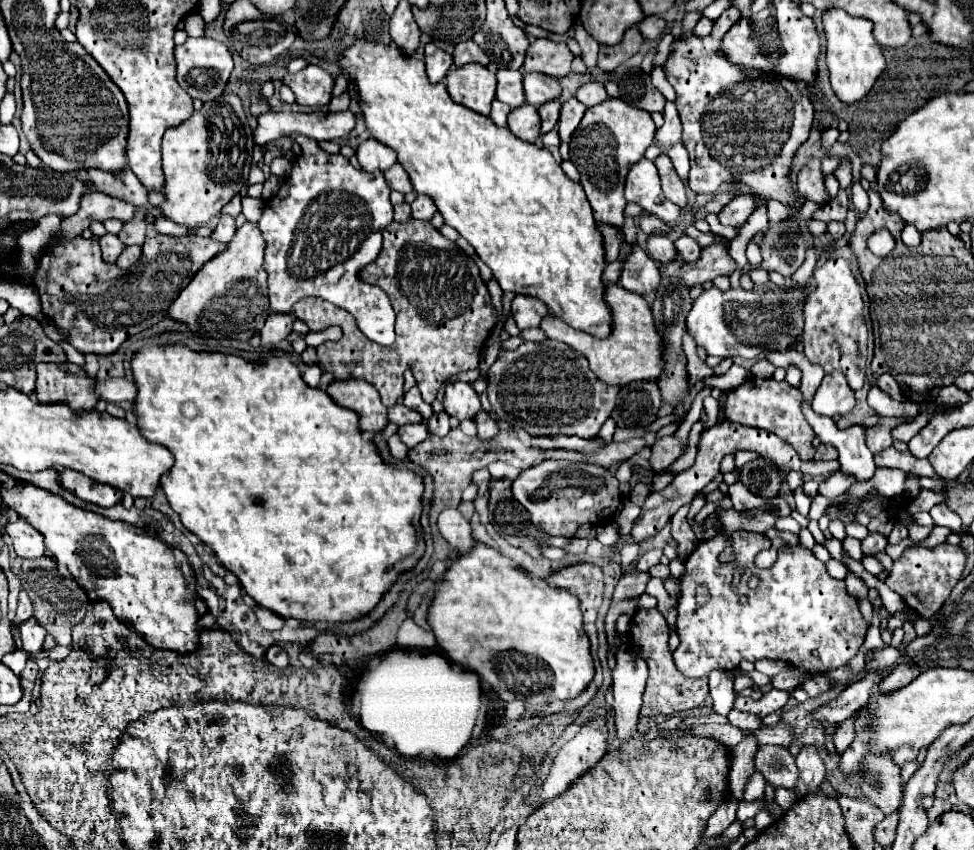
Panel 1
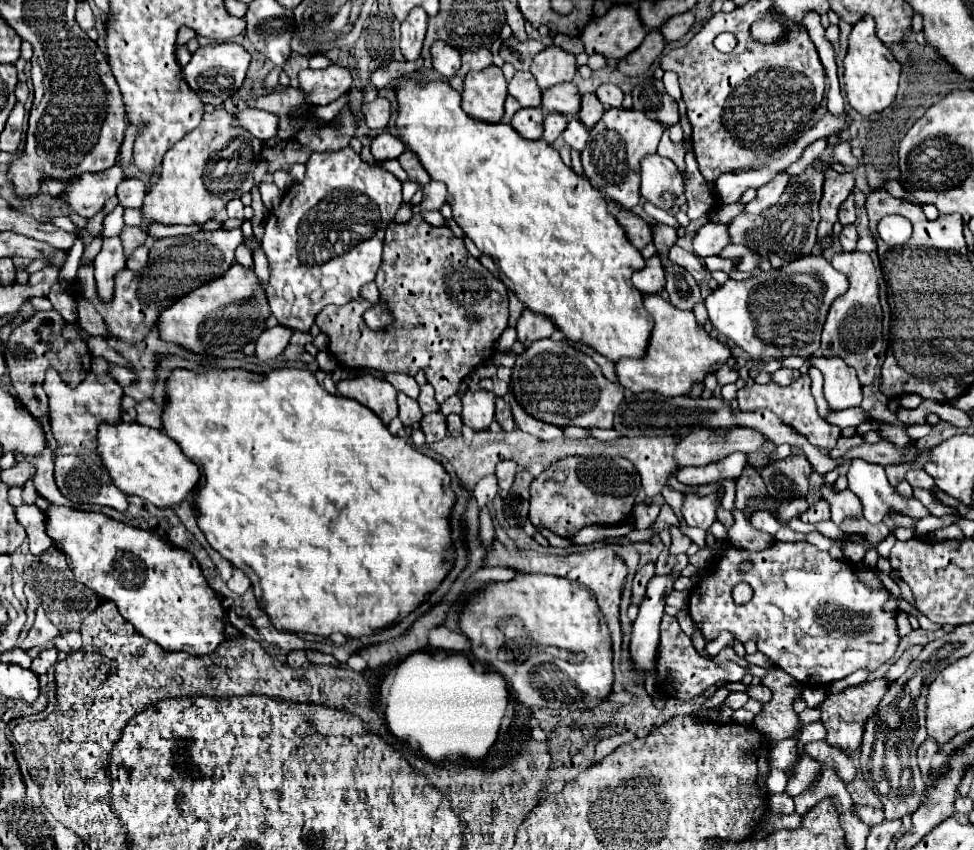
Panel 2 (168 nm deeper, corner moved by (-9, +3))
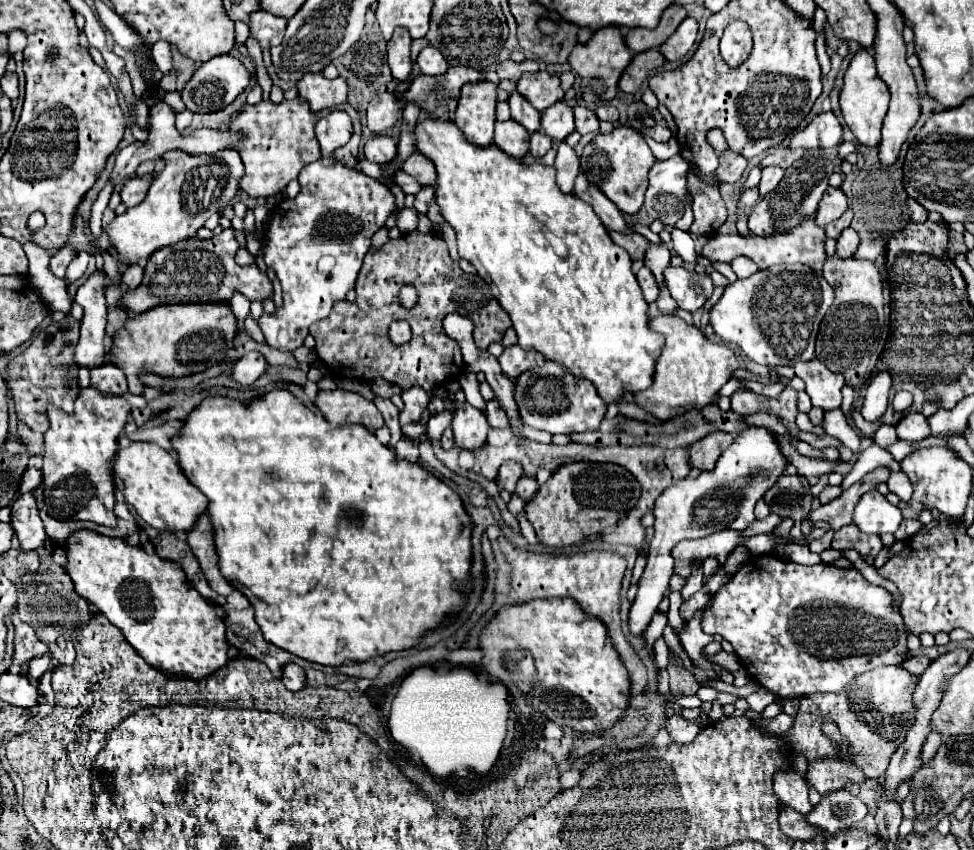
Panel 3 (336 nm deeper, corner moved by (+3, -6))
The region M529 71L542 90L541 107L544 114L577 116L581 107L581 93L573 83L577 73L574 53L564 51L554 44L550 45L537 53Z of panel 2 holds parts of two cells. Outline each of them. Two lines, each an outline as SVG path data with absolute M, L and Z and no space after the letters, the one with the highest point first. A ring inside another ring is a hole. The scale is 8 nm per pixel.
M553 44L537 53L529 71L536 78L541 90L549 90L557 84L573 82L577 73L576 56Z
M564 82L549 90L542 90L541 107L544 114L577 116L581 107L581 93L573 82Z

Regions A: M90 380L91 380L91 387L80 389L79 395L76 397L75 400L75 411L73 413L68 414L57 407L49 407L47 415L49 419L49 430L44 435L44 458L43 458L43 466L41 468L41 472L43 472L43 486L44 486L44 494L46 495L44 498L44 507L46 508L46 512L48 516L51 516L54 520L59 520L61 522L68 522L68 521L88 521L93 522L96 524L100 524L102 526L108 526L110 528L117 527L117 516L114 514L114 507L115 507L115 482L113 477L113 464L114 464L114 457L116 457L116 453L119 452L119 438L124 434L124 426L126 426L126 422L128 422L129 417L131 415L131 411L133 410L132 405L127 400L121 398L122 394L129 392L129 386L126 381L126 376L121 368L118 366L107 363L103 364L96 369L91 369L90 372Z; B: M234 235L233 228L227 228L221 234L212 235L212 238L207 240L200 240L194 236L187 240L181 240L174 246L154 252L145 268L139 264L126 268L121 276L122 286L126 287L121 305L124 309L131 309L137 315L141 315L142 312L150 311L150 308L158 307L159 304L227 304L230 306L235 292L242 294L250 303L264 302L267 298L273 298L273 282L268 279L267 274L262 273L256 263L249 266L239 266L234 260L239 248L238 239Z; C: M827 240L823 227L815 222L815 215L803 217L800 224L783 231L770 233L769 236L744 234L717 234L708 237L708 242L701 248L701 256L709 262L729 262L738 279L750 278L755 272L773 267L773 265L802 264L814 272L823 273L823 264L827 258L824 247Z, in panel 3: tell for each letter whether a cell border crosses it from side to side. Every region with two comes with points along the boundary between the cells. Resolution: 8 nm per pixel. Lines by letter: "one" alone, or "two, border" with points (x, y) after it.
A: two, border (90, 387), (106, 395), (120, 396)
B: two, border (145, 268), (141, 282), (133, 289), (126, 289)
C: two, border (731, 263), (738, 256), (744, 256), (752, 260), (758, 268)

